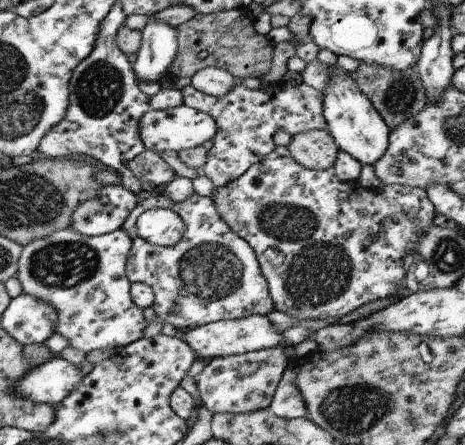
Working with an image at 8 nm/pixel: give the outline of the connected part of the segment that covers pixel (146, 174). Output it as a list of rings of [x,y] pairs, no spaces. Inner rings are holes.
[[[146,149],[128,163],[128,168],[136,180],[150,182],[156,186],[170,184],[177,177],[157,153]]]

